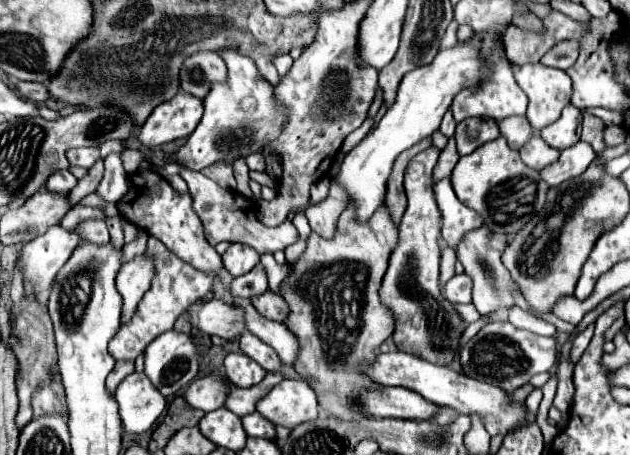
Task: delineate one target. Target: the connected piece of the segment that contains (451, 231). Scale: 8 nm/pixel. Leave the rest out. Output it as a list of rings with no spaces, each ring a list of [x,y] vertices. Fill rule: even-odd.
[[[441,179],[435,187],[435,199],[443,217],[443,239],[447,241],[449,247],[457,247],[457,243],[463,239],[463,235],[467,231],[479,229],[483,225],[481,215],[475,213],[473,209],[467,209],[455,195],[451,181],[449,179]]]

